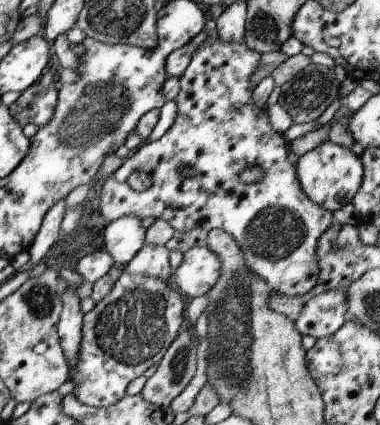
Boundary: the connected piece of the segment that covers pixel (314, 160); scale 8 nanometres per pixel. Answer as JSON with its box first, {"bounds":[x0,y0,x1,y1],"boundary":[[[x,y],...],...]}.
{"bounds":[294,141,362,212],"boundary":[[[325,141],[300,156],[294,167],[302,193],[313,204],[317,204],[317,206],[329,212],[339,210],[343,205],[351,203],[362,183],[360,157],[353,154],[351,149],[335,145],[330,141]]]}

